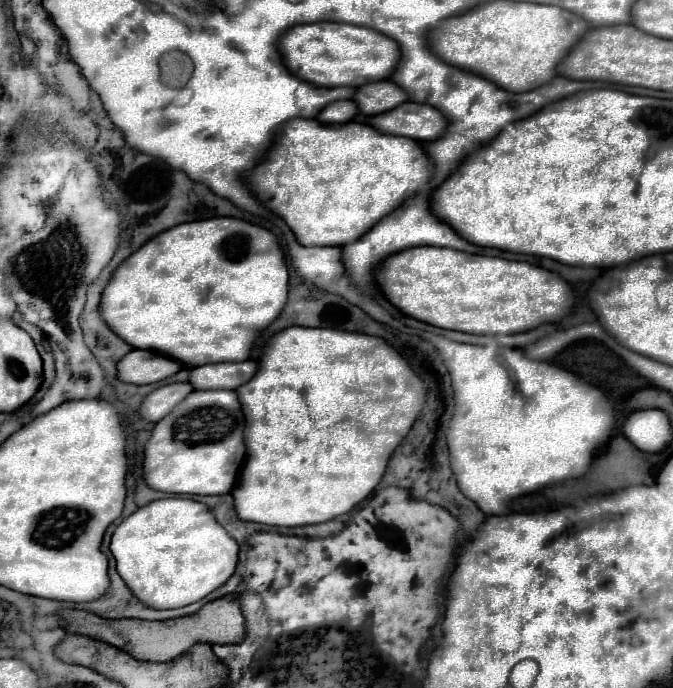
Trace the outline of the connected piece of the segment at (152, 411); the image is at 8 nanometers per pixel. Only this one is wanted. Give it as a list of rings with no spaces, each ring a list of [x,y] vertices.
[[[176,382],[176,384],[168,384],[162,386],[158,390],[154,390],[152,394],[148,394],[140,406],[140,414],[150,420],[150,422],[158,422],[160,418],[164,418],[166,414],[170,414],[170,410],[182,402],[190,392],[192,392],[192,384],[190,382]]]

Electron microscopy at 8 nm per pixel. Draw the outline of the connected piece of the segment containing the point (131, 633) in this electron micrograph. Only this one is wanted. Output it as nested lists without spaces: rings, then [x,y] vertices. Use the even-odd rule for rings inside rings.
[[[224,596],[214,602],[208,602],[202,606],[196,614],[174,618],[174,620],[164,620],[164,622],[142,622],[134,618],[122,618],[122,620],[108,620],[100,618],[96,614],[84,612],[84,610],[64,610],[62,616],[66,622],[74,628],[76,632],[86,634],[90,638],[98,638],[104,642],[110,642],[118,646],[120,650],[126,650],[130,656],[138,660],[148,660],[148,662],[164,662],[164,660],[174,660],[176,656],[186,654],[194,644],[240,644],[246,638],[246,620],[242,614],[242,606],[236,596]]]

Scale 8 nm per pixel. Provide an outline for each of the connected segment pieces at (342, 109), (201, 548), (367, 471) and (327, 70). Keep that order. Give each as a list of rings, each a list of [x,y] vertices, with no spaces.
[[[338,100],[328,104],[322,114],[318,114],[318,120],[328,122],[328,124],[338,124],[338,122],[350,122],[358,114],[358,108],[352,100]]]
[[[164,498],[138,508],[116,528],[110,550],[132,594],[158,610],[202,600],[234,574],[238,562],[238,542],[228,536],[206,504],[188,498]]]
[[[292,326],[292,328],[286,328],[278,334],[274,334],[270,344],[264,350],[258,374],[246,386],[240,386],[236,392],[242,402],[244,416],[246,416],[248,456],[246,456],[246,464],[242,470],[242,478],[232,492],[234,506],[242,520],[260,522],[260,524],[268,524],[268,526],[322,524],[322,522],[334,520],[334,518],[350,512],[380,484],[394,450],[402,444],[404,436],[410,432],[412,424],[416,422],[416,418],[420,416],[420,412],[426,404],[426,382],[414,372],[410,362],[398,350],[394,350],[382,338],[368,336],[368,334],[356,334],[356,332],[344,332],[344,330],[332,330],[332,328],[302,328],[302,326]]]
[[[316,22],[300,24],[290,28],[278,42],[280,54],[286,62],[286,68],[316,86],[364,86],[368,82],[386,80],[392,76],[400,64],[402,52],[396,40],[364,26],[338,24],[338,22]]]

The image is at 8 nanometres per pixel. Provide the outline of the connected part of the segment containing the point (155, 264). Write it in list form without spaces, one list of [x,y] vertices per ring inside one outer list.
[[[206,218],[206,220],[194,220],[194,222],[186,222],[186,224],[178,224],[158,236],[154,236],[152,240],[148,240],[140,250],[136,250],[130,258],[126,258],[116,272],[112,274],[112,280],[108,282],[108,286],[102,292],[102,318],[106,320],[106,324],[128,344],[132,344],[134,348],[146,348],[146,350],[154,350],[160,354],[166,354],[168,358],[202,358],[202,362],[196,360],[184,360],[180,364],[184,364],[186,368],[196,368],[202,364],[212,364],[212,358],[250,358],[250,352],[254,348],[254,342],[260,338],[260,332],[266,330],[284,310],[288,300],[288,270],[286,270],[286,260],[284,260],[284,252],[282,246],[278,242],[278,238],[256,224],[250,224],[242,218]]]

